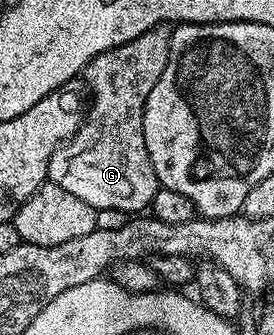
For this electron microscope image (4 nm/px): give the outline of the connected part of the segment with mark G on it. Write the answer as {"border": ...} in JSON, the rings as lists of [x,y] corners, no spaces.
{"border":[[[156,25],[139,39],[131,39],[131,43],[103,51],[84,71],[83,81],[91,94],[85,120],[76,135],[51,155],[48,180],[63,191],[71,191],[83,203],[91,203],[95,210],[114,209],[137,215],[153,204],[159,186],[143,139],[143,111],[151,87],[159,83],[159,75],[167,67],[169,34],[165,25]]]}

